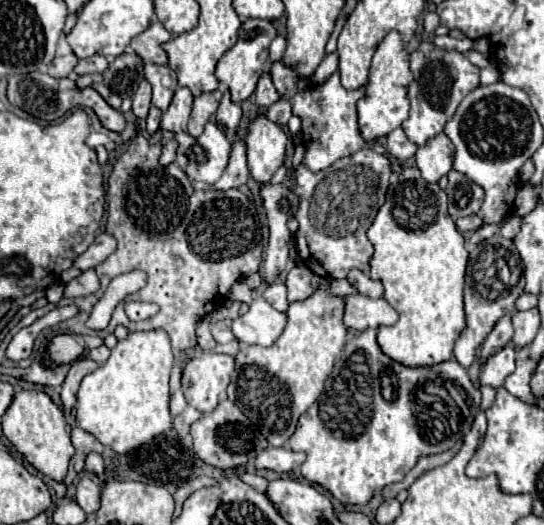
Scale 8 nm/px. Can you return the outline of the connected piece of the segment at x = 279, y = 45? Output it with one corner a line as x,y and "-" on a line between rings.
276,36
276,40
270,44
270,60
274,62
282,62
284,60
284,52
286,52
286,38
284,36

